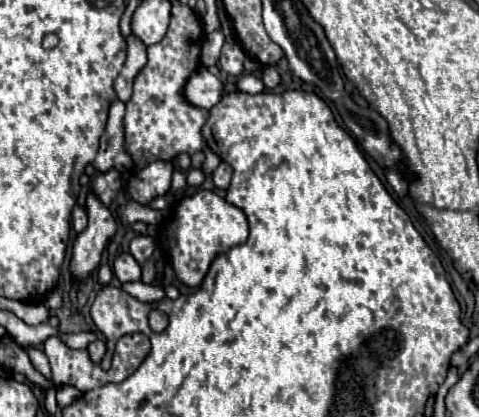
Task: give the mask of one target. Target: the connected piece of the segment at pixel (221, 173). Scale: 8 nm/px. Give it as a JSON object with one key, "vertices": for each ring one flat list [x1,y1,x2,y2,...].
{"vertices":[[220,163,218,165,218,169,212,173,212,179,214,179,214,183,216,183,216,187,220,187,220,189,226,189,228,185,230,185,230,179,232,179,232,167,228,165,228,163]]}

